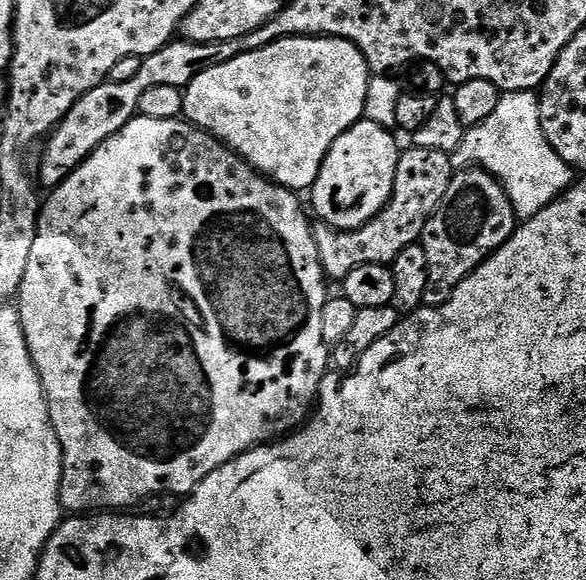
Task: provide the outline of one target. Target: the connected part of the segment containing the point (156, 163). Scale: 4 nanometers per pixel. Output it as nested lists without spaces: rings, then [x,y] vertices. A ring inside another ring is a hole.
[[[136,115],[113,137],[109,137],[90,155],[85,162],[61,185],[50,192],[51,195],[42,200],[37,221],[37,237],[33,237],[33,250],[29,252],[29,265],[25,269],[25,281],[21,281],[17,296],[17,306],[21,317],[21,329],[25,329],[25,341],[31,350],[31,360],[39,374],[43,386],[43,394],[47,397],[47,412],[51,418],[53,429],[59,438],[63,450],[63,472],[59,486],[59,505],[67,513],[107,513],[112,509],[131,509],[131,506],[142,504],[144,499],[154,495],[178,495],[186,497],[195,490],[213,469],[221,469],[229,461],[245,454],[252,447],[262,447],[264,443],[278,440],[296,430],[312,414],[319,398],[319,386],[329,375],[329,345],[321,337],[321,309],[329,297],[328,284],[325,282],[323,266],[317,253],[317,245],[313,234],[312,220],[307,220],[303,207],[299,204],[300,196],[288,187],[280,187],[271,182],[266,175],[260,175],[254,167],[250,167],[240,155],[224,145],[220,139],[207,131],[188,123],[186,118],[166,119],[157,121],[157,117]]]

